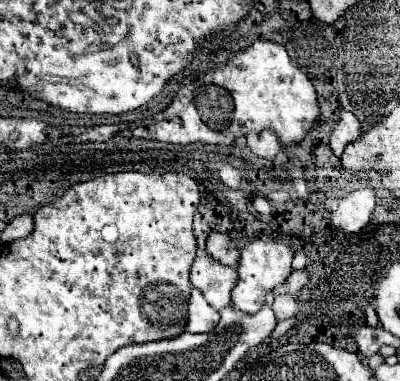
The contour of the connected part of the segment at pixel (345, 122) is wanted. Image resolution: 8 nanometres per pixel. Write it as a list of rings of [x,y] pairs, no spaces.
[[[342,111],[342,117],[340,117],[340,121],[338,121],[338,125],[334,127],[332,137],[330,137],[330,147],[332,147],[332,151],[334,151],[338,157],[342,157],[346,145],[348,145],[348,143],[354,143],[358,137],[360,137],[360,123],[358,123],[358,119],[356,119],[352,113]]]

